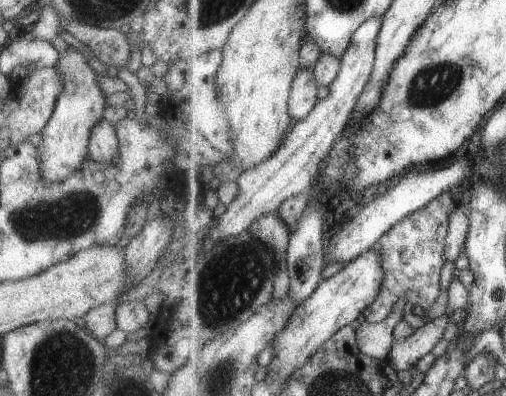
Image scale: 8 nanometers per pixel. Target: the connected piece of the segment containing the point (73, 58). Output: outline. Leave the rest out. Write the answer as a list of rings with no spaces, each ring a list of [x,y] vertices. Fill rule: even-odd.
[[[72,47],[58,53],[58,60],[53,67],[60,82],[62,90],[56,96],[54,108],[46,126],[42,128],[40,142],[36,147],[38,152],[38,164],[40,164],[40,178],[48,182],[60,182],[68,178],[72,172],[80,170],[84,158],[88,158],[88,142],[90,132],[98,120],[102,120],[102,112],[107,107],[105,97],[94,80],[95,73],[88,66],[86,58]]]

